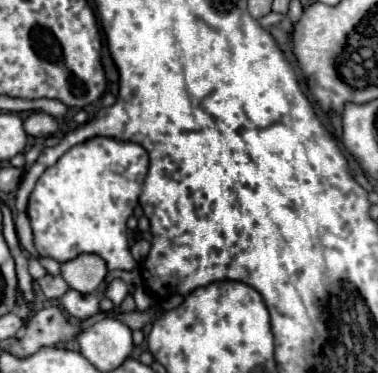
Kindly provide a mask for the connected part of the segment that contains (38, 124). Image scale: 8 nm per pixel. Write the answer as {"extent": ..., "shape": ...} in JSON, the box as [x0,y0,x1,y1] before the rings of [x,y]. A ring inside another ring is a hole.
{"extent":[24,112,58,138],"shape":[[[32,112],[26,120],[24,120],[24,130],[30,134],[30,136],[36,136],[36,138],[46,138],[50,134],[54,134],[58,130],[58,124],[56,120],[46,114],[46,112]]]}

